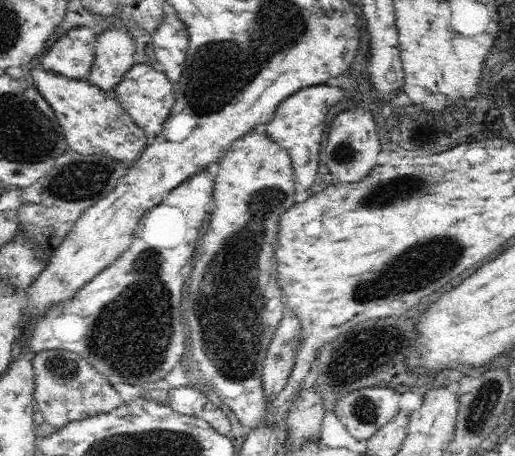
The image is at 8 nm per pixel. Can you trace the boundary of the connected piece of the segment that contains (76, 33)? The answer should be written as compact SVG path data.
M89 26L72 27L52 45L41 66L69 79L86 79L95 59L96 43L97 34Z

